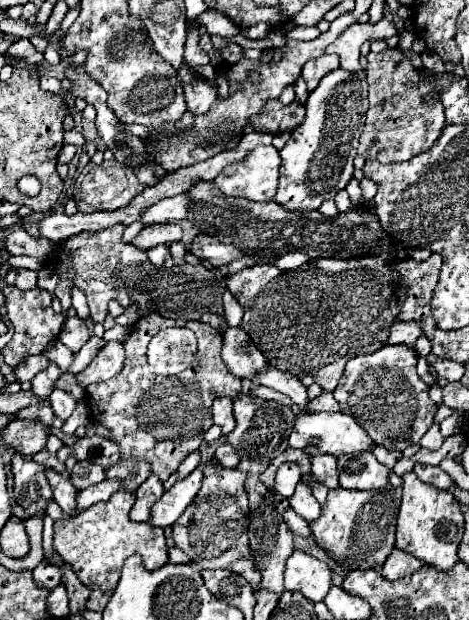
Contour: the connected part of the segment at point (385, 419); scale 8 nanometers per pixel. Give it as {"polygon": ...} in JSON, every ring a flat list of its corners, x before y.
{"polygon":[[386,345,374,355,350,359,346,365,346,379,336,387,334,397,340,403,340,411,354,415,374,443,384,445,388,451,403,451,411,443,418,443,432,425,438,407,428,391,430,385,416,375,416,351,402,345]]}

